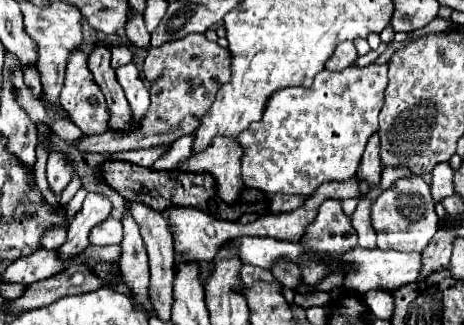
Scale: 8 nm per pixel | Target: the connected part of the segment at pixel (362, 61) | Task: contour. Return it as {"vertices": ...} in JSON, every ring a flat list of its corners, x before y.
{"vertices":[[381,43,376,51,370,50,366,55,359,56,355,62,355,65,357,67,365,67,368,66,371,63,374,63,374,61,383,53,385,52,385,48,387,48,387,45,384,43]]}

